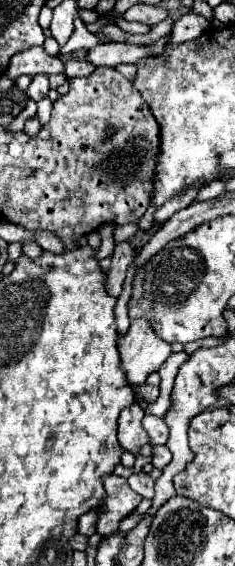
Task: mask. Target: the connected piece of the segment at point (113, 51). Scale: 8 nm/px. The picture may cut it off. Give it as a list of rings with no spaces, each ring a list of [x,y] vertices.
[[[168,36],[160,38],[158,42],[154,42],[152,46],[134,46],[134,44],[118,44],[118,42],[110,42],[110,44],[100,44],[92,50],[88,50],[88,62],[92,62],[94,66],[118,66],[118,64],[136,64],[142,58],[148,56],[160,56],[164,46],[168,44]]]

